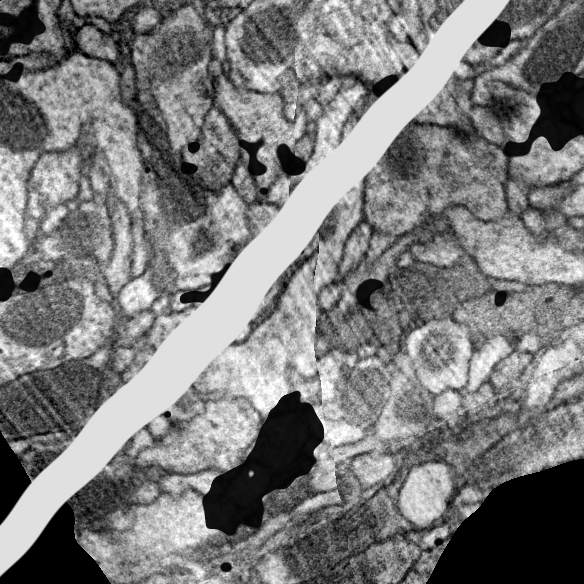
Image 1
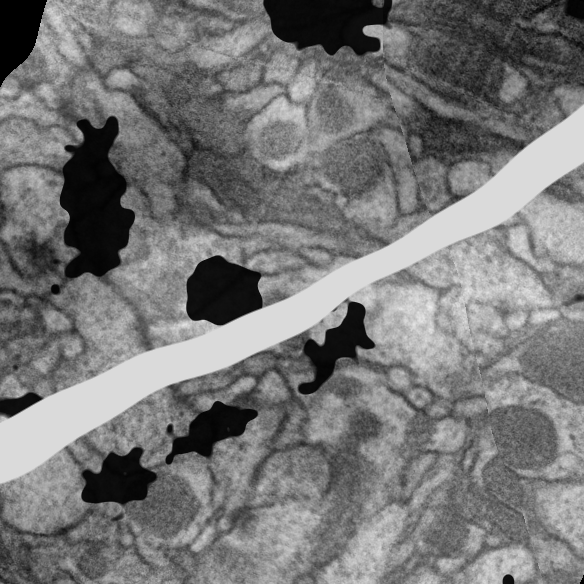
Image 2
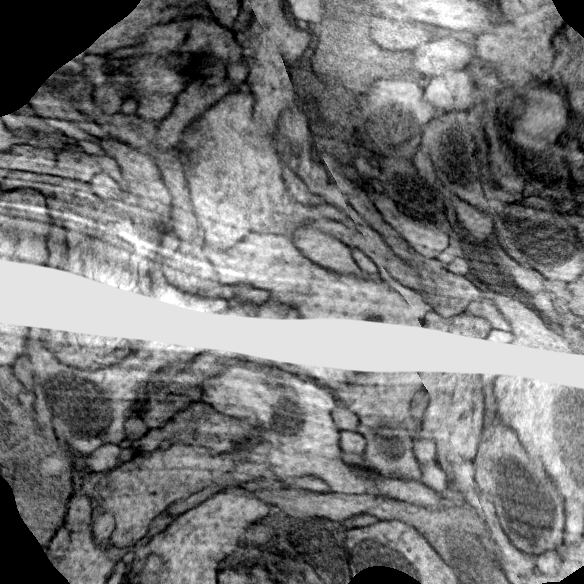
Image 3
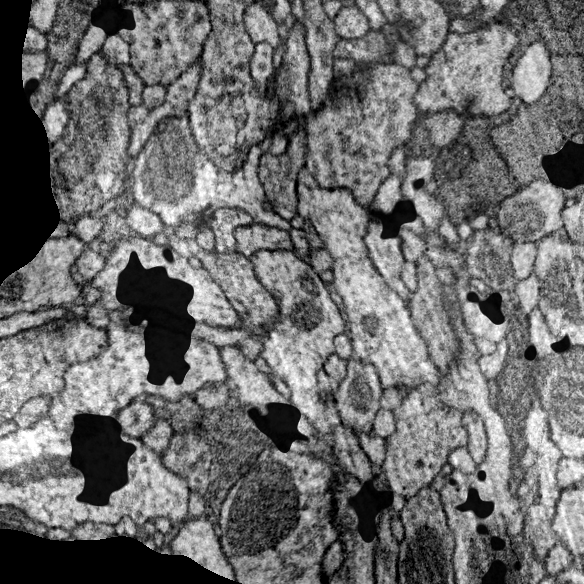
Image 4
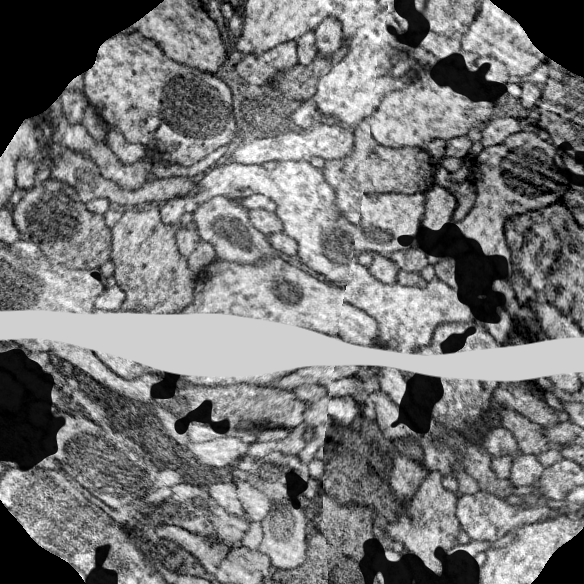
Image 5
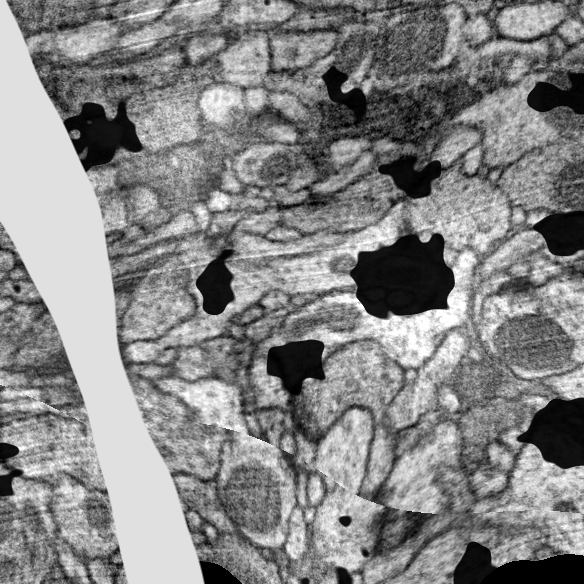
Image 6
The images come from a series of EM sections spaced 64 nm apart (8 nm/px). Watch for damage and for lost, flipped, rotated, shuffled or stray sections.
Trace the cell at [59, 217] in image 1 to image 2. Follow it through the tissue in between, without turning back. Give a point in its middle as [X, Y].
[448, 564]

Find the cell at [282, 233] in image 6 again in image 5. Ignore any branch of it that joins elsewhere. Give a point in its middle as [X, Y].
[309, 394]

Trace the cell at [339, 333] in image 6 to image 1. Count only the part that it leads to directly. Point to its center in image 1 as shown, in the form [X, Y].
[194, 239]

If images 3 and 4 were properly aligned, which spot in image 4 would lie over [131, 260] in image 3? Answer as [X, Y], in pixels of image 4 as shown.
[241, 132]

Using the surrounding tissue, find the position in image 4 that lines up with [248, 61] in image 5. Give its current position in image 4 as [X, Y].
[191, 492]

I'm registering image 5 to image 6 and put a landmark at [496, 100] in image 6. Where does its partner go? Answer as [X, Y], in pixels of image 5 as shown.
[63, 353]

